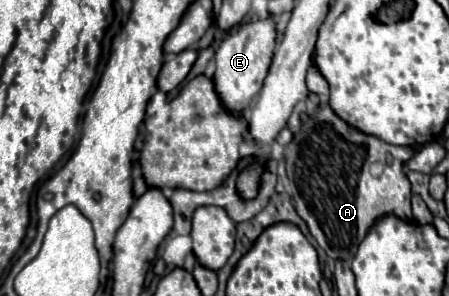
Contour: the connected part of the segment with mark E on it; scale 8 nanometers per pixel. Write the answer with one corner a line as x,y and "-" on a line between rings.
266,16
264,20
248,22
236,28
236,32
228,34
226,40
216,50
216,72
214,72
214,86
220,94
222,104
230,112
242,112
250,106
256,92
262,88
264,78
268,74
268,66
272,62
276,48
276,20
274,16

